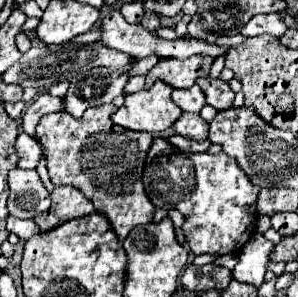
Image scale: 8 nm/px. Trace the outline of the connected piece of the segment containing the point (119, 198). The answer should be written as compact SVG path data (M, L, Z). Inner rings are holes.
M100 104L88 108L82 118L72 118L68 112L46 114L36 126L36 138L46 150L52 184L70 184L82 190L96 212L104 214L118 238L124 240L134 226L152 222L154 206L142 186L142 168L152 134L118 128L110 120L114 112L114 104Z

